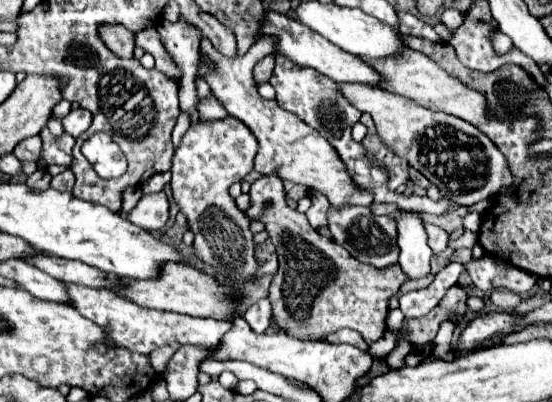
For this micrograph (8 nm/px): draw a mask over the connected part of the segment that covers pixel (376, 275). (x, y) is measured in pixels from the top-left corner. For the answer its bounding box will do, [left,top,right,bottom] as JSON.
[246,176,408,346]

